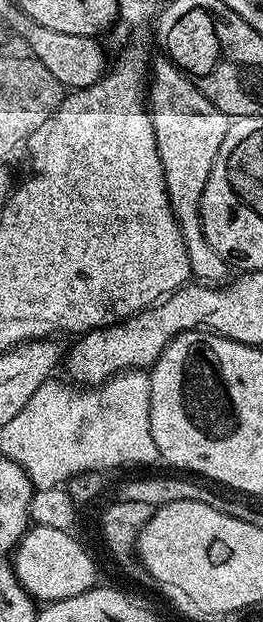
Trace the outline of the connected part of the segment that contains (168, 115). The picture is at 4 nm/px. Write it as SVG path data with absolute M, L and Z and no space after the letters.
M170 59L154 62L149 73L147 111L153 123L153 135L157 139L157 153L161 155L161 171L165 171L165 187L169 195L169 207L175 216L181 239L185 243L185 255L189 255L192 278L204 285L216 287L229 277L229 266L213 246L205 239L201 223L201 195L205 183L209 183L209 171L221 151L225 131L229 131L232 118L222 113L208 97L197 88Z

